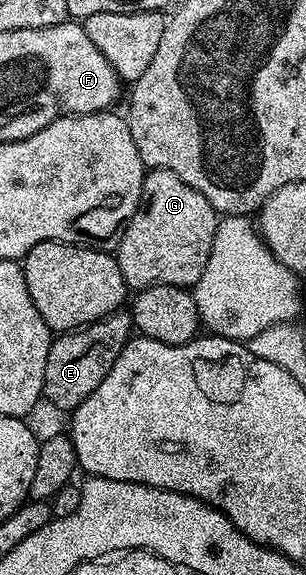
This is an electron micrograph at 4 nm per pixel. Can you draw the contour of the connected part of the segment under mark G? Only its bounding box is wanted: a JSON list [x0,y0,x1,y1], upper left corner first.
[116,169,219,292]

